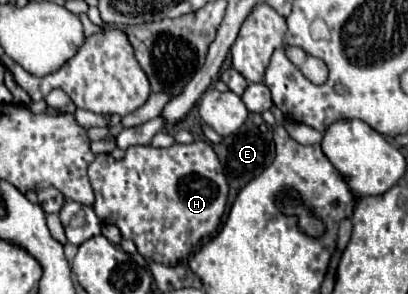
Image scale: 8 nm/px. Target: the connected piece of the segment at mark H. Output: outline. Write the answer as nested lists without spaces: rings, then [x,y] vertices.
[[[197,139],[189,145],[171,145],[167,149],[157,149],[151,145],[135,145],[125,151],[123,159],[113,159],[103,153],[97,155],[89,165],[89,181],[95,191],[93,211],[105,225],[115,225],[125,239],[131,239],[137,247],[137,253],[149,261],[163,265],[177,265],[181,259],[189,257],[203,237],[211,235],[225,211],[227,203],[227,181],[221,169],[221,163],[211,149],[211,145],[203,139]]]

